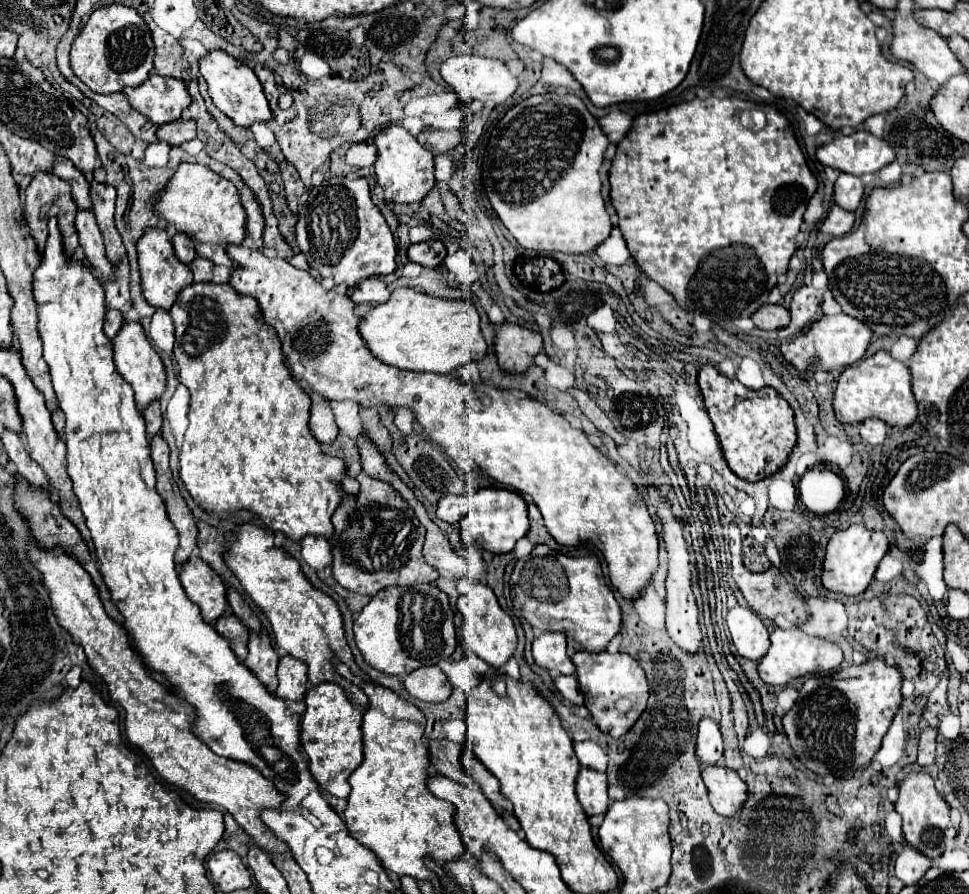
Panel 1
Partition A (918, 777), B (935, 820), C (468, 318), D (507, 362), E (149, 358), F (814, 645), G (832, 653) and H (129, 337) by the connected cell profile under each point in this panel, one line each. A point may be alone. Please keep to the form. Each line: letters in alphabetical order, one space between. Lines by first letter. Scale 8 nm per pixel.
A B
C
D
E H
F G

